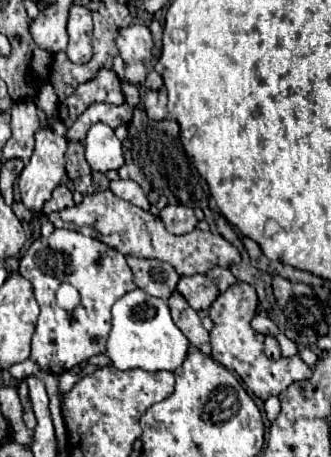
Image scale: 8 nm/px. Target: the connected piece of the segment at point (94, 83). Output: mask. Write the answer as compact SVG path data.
M111 69L99 71L99 75L75 89L73 95L69 95L61 107L59 117L65 123L65 127L71 127L75 119L91 105L91 103L111 103L121 105L125 103L125 95L121 91L121 81Z

